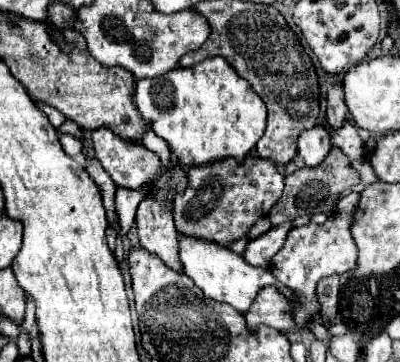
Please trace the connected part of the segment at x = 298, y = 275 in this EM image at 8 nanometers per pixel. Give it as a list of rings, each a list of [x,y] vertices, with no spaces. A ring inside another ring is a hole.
[[[350,194],[336,204],[334,218],[326,220],[322,226],[306,224],[300,228],[292,228],[286,238],[284,248],[272,258],[270,272],[284,286],[294,290],[298,294],[298,298],[302,300],[302,306],[298,306],[298,312],[302,312],[302,314],[296,314],[298,326],[306,326],[306,318],[312,316],[314,312],[318,312],[318,300],[316,300],[318,280],[332,276],[332,274],[346,274],[354,268],[354,262],[358,258],[358,248],[350,236],[350,226],[352,226],[352,216],[354,216],[356,204],[358,204],[358,196]],[[304,312],[310,312],[310,314],[304,314]]]

